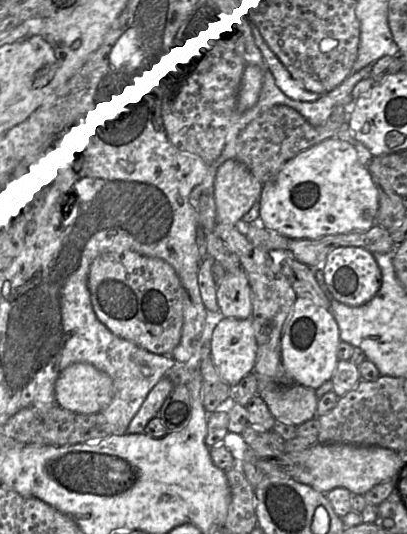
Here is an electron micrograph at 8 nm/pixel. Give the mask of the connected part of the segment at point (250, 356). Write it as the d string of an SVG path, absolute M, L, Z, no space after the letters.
M225 317L215 327L211 356L221 379L229 386L254 372L257 351L251 319Z

